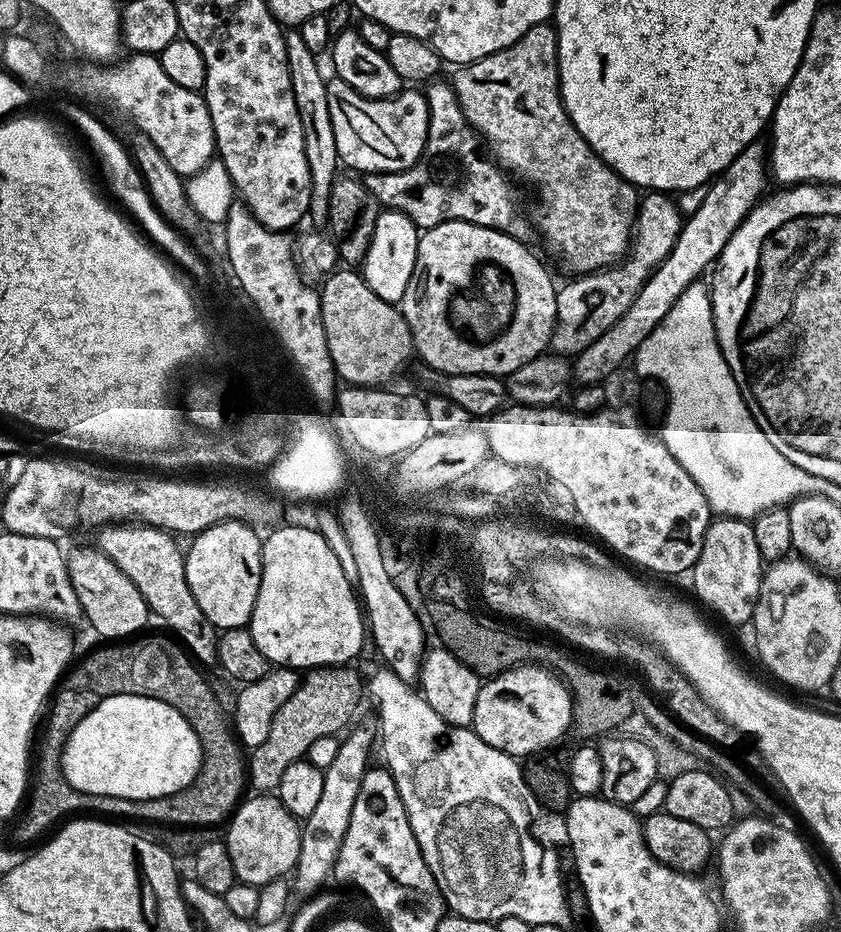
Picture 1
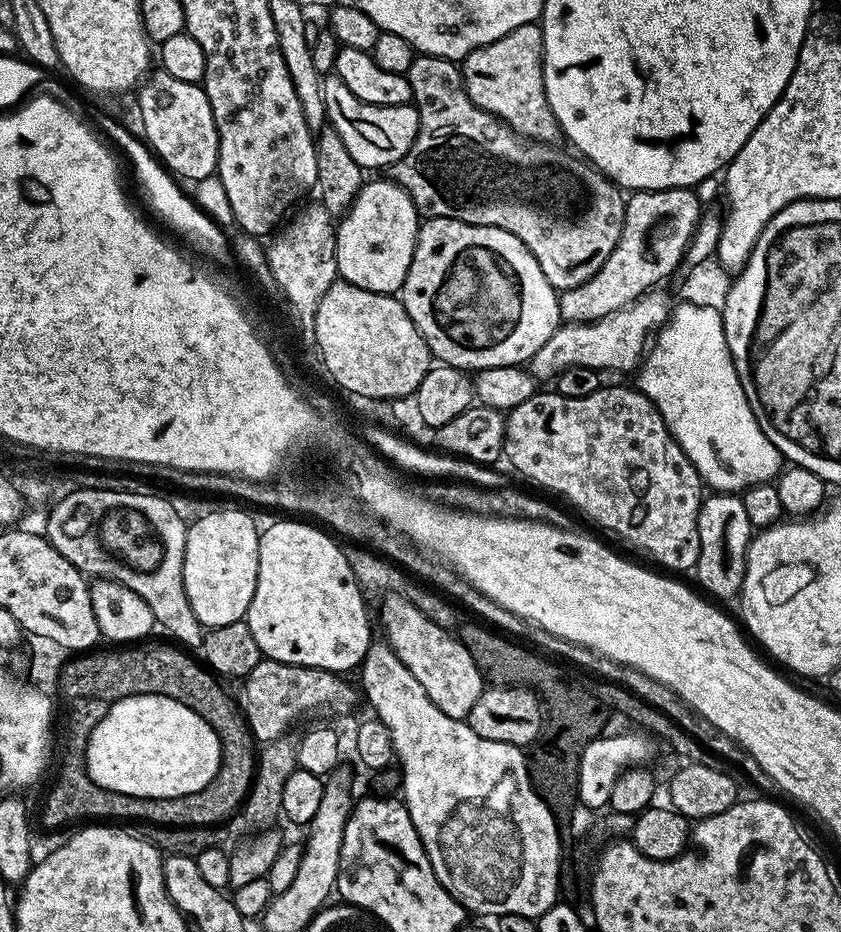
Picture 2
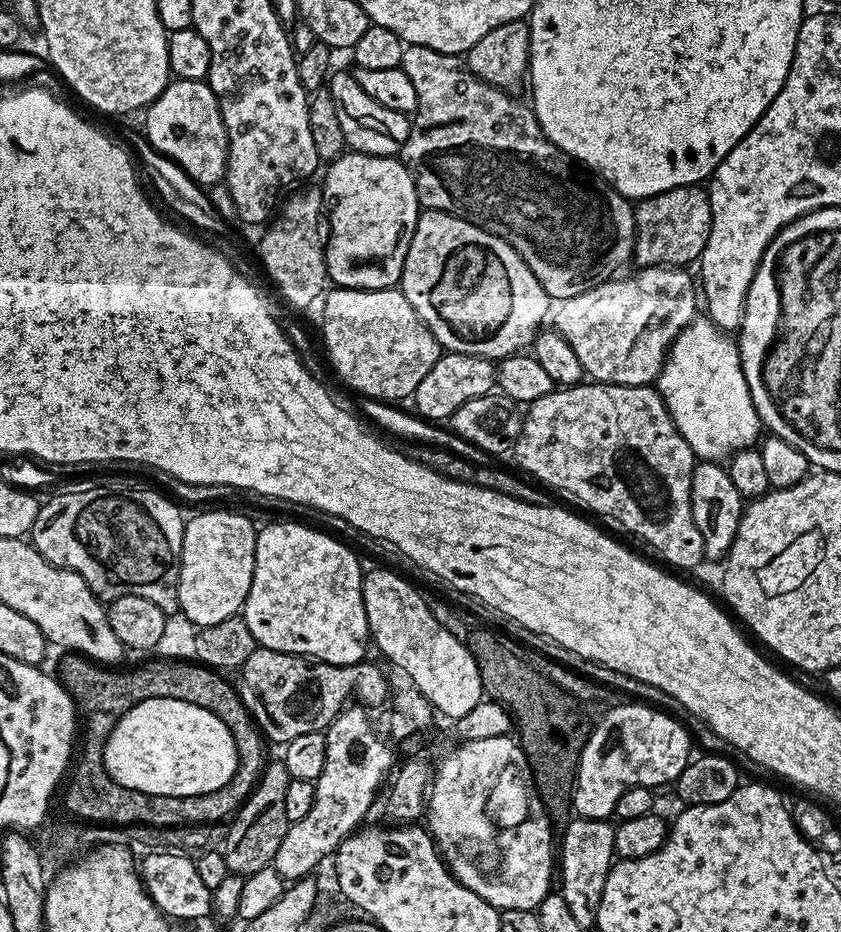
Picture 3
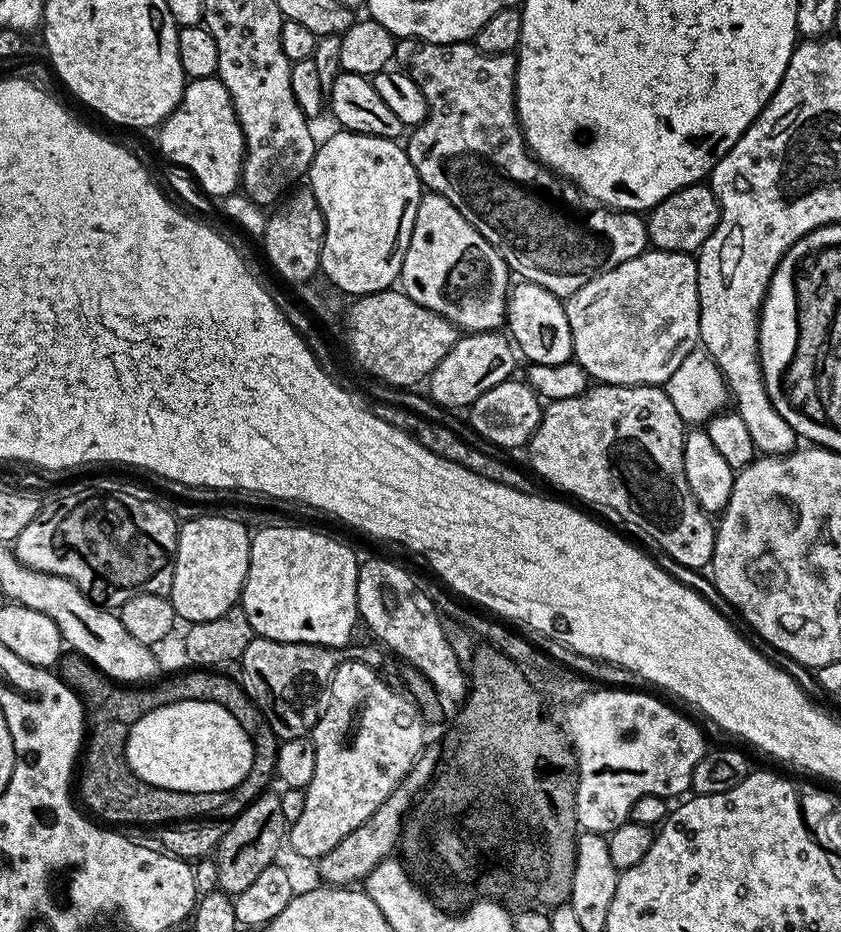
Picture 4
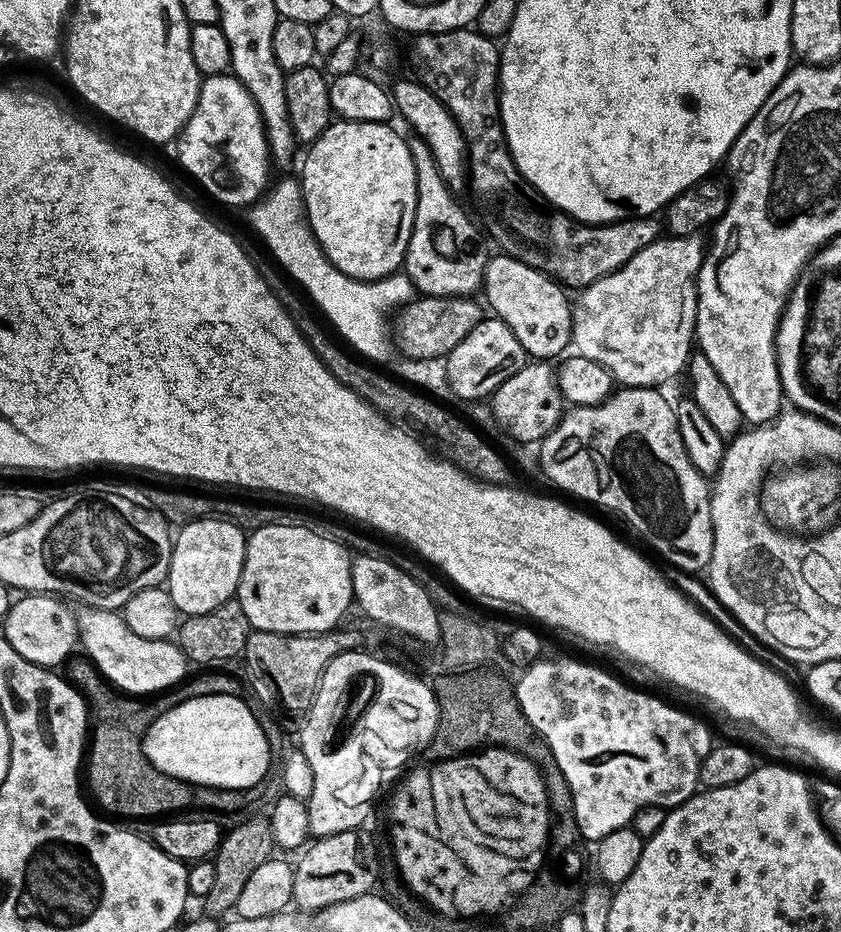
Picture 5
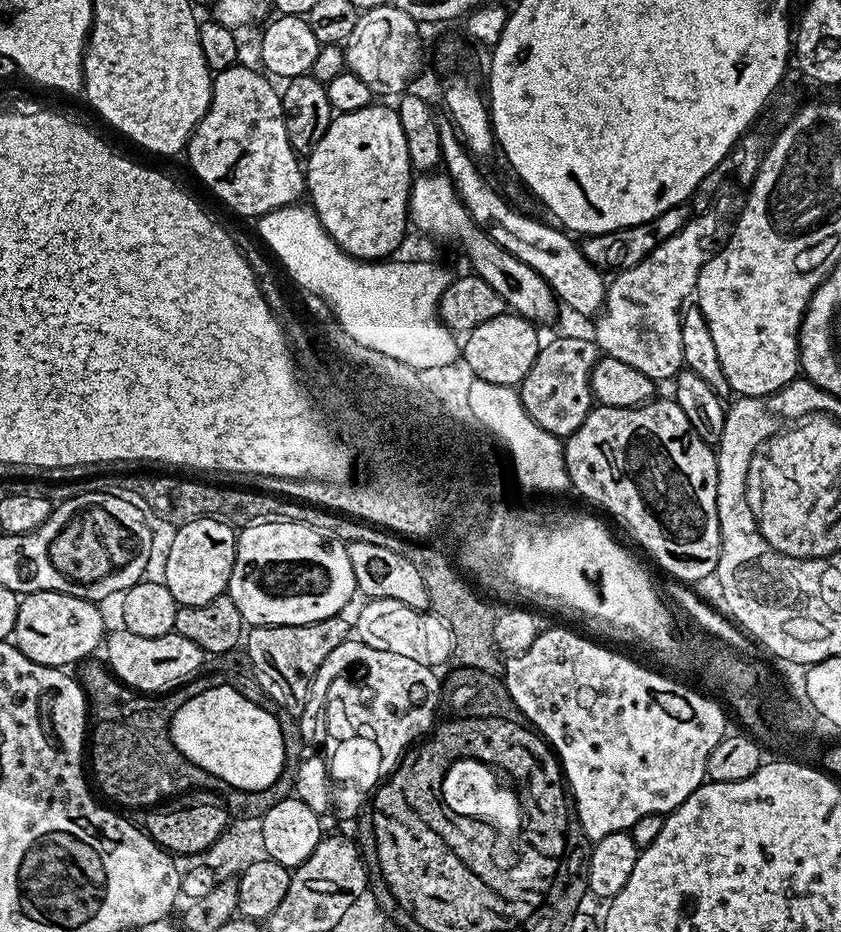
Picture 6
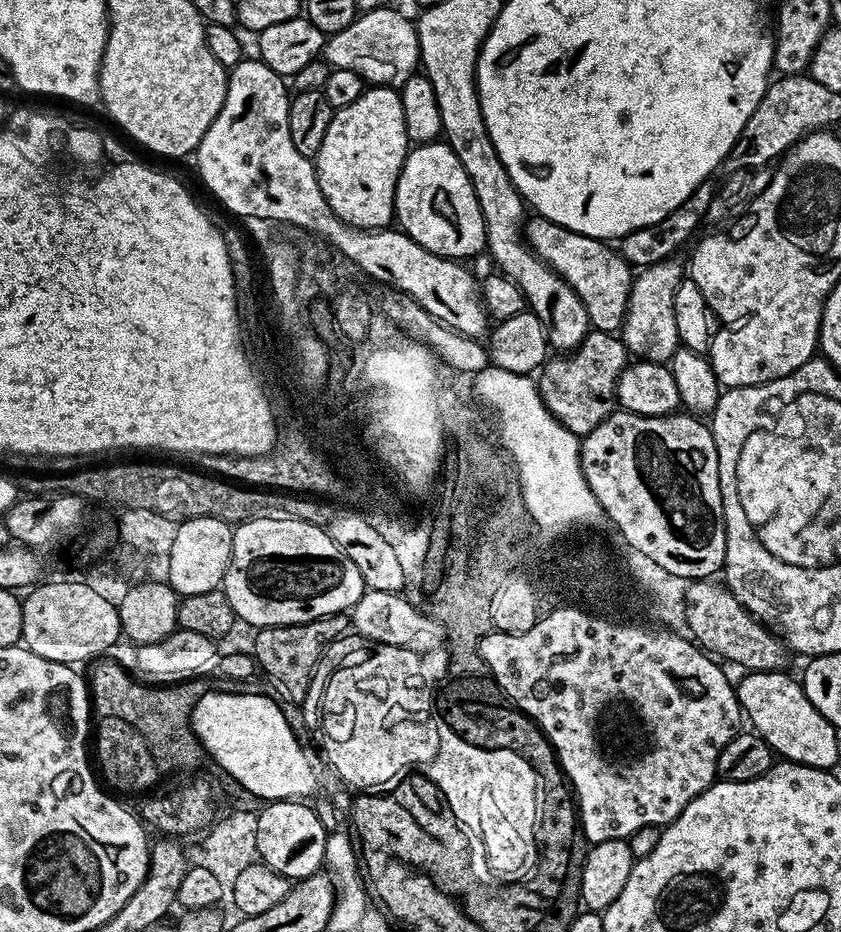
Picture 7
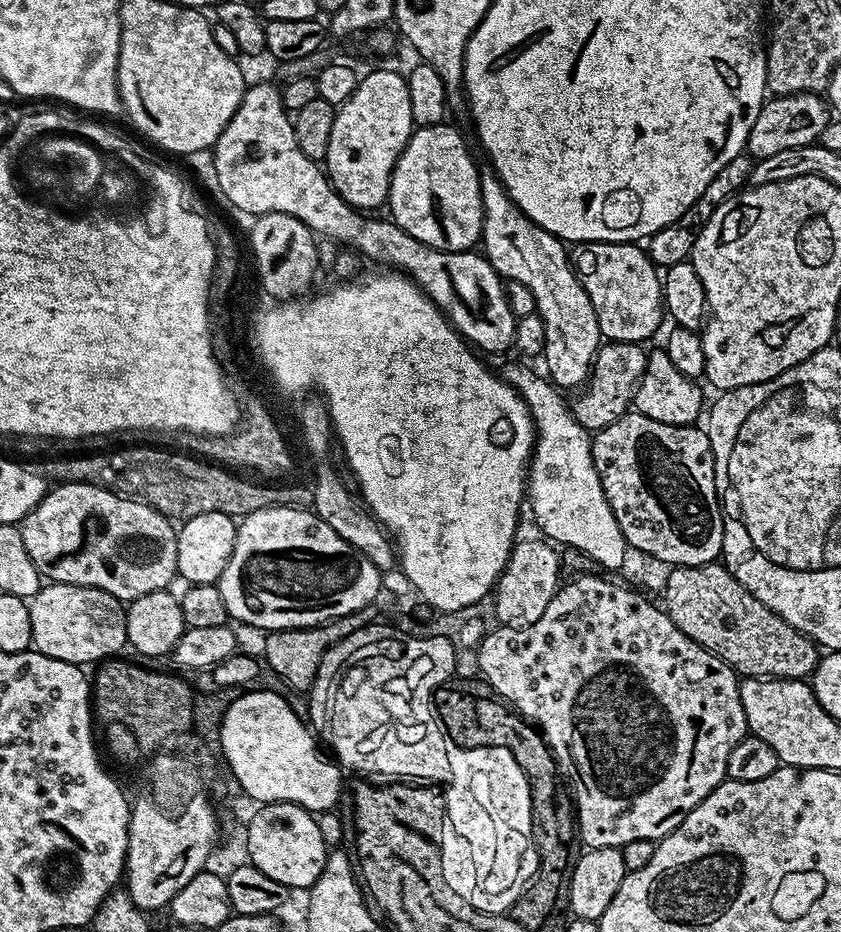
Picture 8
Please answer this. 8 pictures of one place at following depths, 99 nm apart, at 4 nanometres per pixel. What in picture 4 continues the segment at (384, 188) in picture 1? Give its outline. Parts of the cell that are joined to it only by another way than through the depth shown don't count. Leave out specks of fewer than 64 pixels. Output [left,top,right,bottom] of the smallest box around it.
[394,39,649,298]

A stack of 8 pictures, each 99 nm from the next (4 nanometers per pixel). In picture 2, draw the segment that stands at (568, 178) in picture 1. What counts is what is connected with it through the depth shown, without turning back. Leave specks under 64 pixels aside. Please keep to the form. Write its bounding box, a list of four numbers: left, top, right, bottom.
[462,23,561,142]

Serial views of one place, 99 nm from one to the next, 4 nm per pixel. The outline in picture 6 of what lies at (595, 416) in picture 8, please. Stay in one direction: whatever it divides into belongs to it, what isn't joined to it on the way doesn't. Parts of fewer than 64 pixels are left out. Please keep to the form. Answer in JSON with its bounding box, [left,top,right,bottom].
[518,336,598,438]

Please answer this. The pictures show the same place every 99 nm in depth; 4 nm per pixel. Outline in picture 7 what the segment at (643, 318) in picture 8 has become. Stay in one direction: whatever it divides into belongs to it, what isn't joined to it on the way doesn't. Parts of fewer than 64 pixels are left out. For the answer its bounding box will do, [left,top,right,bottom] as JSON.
[526,214,634,333]

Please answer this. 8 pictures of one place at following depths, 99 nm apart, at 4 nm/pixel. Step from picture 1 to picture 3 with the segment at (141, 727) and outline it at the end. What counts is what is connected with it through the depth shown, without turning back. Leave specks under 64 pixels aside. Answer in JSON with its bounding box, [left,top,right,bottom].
[104,698,238,796]

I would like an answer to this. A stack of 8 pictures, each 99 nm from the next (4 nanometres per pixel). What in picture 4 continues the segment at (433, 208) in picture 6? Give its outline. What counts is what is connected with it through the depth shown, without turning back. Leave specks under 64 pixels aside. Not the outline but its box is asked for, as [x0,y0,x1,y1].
[506,282,573,366]

